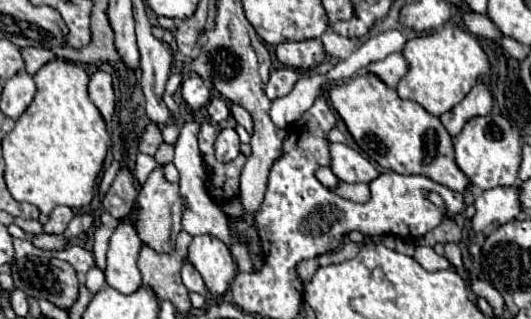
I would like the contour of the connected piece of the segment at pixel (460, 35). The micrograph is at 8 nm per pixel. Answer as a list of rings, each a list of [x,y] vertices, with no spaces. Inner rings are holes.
[[[447,23],[445,27],[437,29],[431,37],[415,37],[407,41],[407,45],[401,51],[405,59],[409,61],[409,73],[399,81],[397,93],[401,99],[417,101],[425,111],[439,117],[453,109],[481,79],[483,83],[491,83],[491,65],[477,43],[475,35],[469,31]]]

